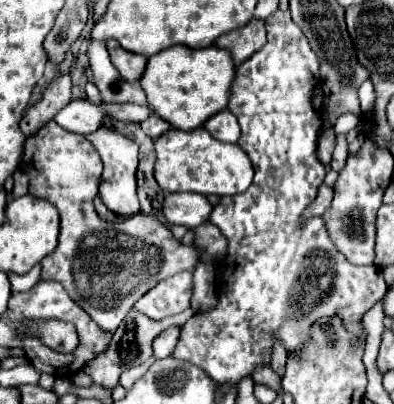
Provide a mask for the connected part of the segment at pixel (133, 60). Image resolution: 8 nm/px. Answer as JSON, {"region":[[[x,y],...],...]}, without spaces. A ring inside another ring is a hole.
{"region":[[[107,40],[107,50],[109,50],[113,66],[119,70],[121,76],[125,76],[125,80],[137,82],[141,78],[141,74],[145,70],[145,64],[147,64],[145,56],[123,50],[115,40]]]}

